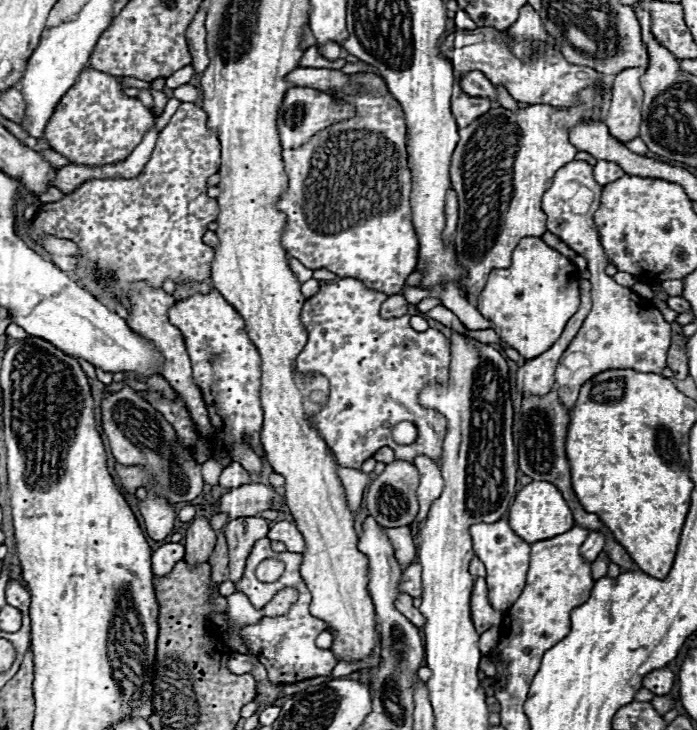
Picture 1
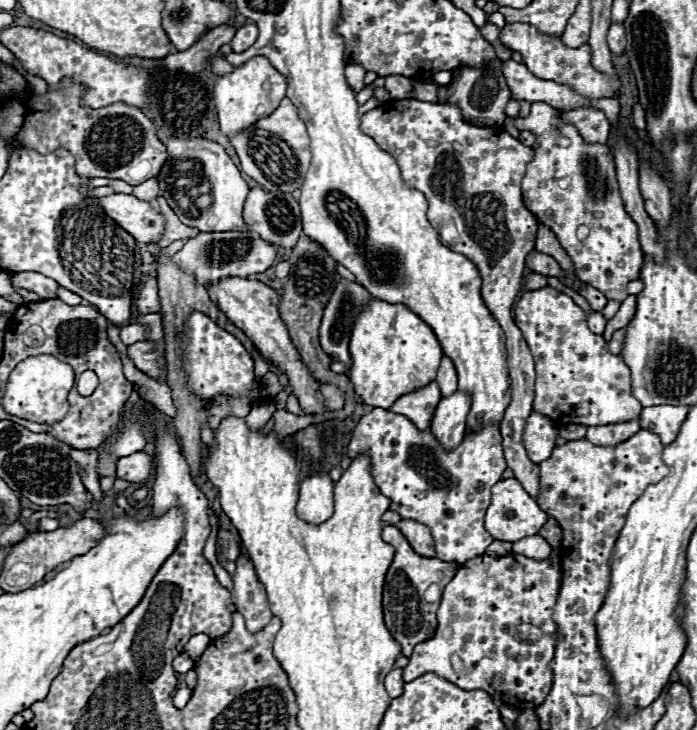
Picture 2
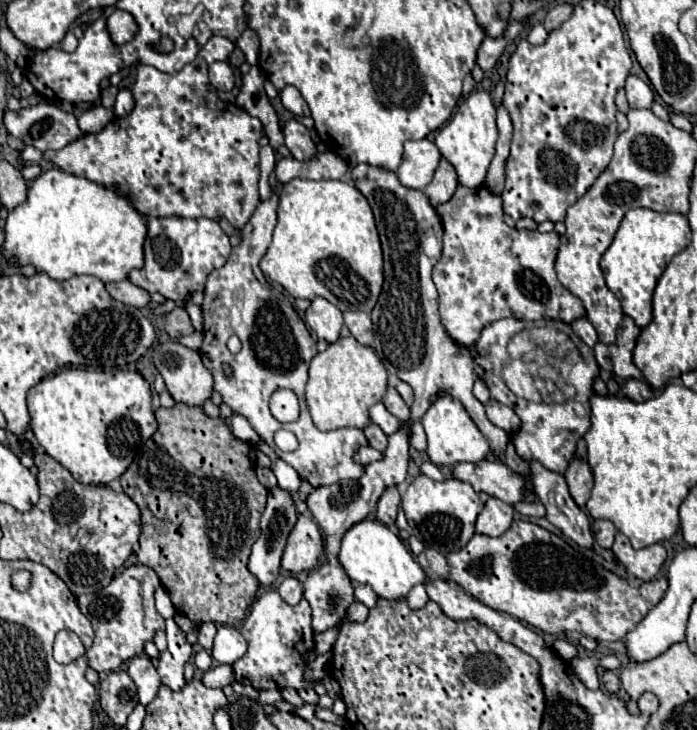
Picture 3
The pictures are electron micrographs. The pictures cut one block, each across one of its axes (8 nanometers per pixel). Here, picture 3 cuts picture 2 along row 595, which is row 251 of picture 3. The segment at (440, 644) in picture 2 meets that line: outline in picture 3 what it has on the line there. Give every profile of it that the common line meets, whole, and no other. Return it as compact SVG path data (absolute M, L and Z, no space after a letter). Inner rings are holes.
M458 186L446 204L436 206L436 212L444 224L444 250L432 278L440 294L440 318L450 338L470 348L482 326L498 318L554 318L570 324L584 316L580 300L556 278L554 260L560 246L556 232L540 234L506 226L502 200L484 186L474 190Z

